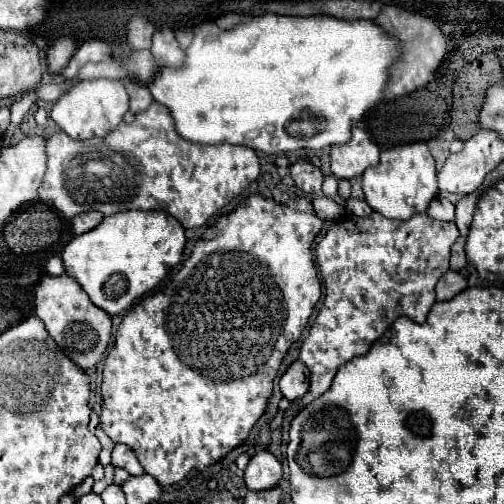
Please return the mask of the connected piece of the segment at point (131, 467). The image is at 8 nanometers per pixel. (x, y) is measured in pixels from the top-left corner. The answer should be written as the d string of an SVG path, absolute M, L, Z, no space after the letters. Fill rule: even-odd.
M116 444L114 452L112 452L112 466L116 468L124 468L128 474L132 476L140 476L140 472L144 472L140 468L140 462L136 460L134 452L130 448L126 448L124 444Z

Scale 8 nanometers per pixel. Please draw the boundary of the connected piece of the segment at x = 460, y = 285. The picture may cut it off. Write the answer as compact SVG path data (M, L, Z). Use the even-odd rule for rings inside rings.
M448 270L448 272L438 280L436 298L438 298L440 302L442 302L442 300L450 300L450 298L454 298L456 294L460 294L466 286L468 286L468 280L466 280L460 272Z

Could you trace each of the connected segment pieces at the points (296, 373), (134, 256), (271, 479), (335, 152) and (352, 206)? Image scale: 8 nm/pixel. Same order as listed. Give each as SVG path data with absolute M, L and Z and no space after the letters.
M296 360L294 364L288 366L288 370L280 378L280 390L282 390L284 398L294 402L308 392L310 384L306 380L306 374L308 374L308 368L300 360Z
M116 212L106 216L94 230L72 238L62 250L62 262L66 274L82 286L90 300L116 316L166 278L168 270L182 260L184 244L184 228L166 212Z
M260 450L252 456L248 462L248 468L244 470L244 482L248 490L270 490L276 488L282 480L282 466L276 460L276 456L268 450Z
M352 128L352 138L344 144L332 146L330 168L336 178L354 178L380 160L380 148L372 142L364 128Z
M350 198L346 202L346 212L352 214L352 216L358 216L358 218L364 218L364 216L370 216L372 214L372 208L368 208L368 202L366 200Z

